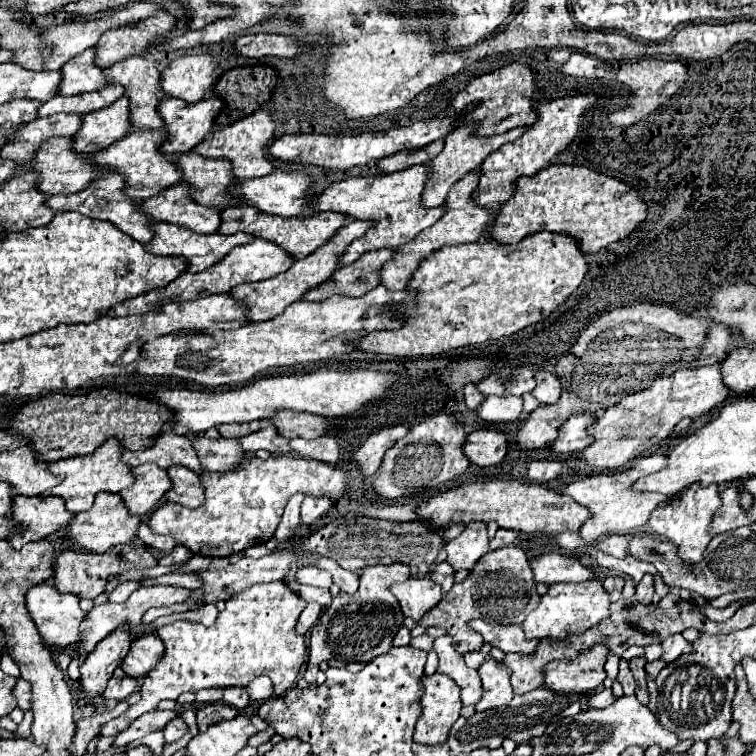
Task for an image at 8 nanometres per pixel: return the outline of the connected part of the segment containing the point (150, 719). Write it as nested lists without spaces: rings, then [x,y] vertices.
[[[155,709],[155,711],[147,713],[147,715],[141,715],[125,731],[115,735],[113,745],[115,747],[125,747],[125,745],[149,735],[149,733],[161,731],[175,717],[177,717],[177,711],[159,711],[159,709]]]

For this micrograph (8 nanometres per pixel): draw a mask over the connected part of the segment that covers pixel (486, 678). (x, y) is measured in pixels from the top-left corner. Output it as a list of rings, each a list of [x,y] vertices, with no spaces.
[[[487,657],[479,665],[477,671],[479,671],[481,681],[483,681],[483,697],[475,705],[477,711],[501,707],[513,699],[515,693],[513,693],[513,687],[509,683],[511,673],[507,673],[507,669],[503,669],[503,665],[499,665],[497,659]]]

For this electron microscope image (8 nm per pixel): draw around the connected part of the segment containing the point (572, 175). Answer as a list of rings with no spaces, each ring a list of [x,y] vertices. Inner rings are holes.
[[[549,165],[533,177],[519,177],[515,185],[515,195],[501,207],[491,229],[499,243],[519,243],[529,233],[553,231],[575,237],[583,253],[597,253],[625,239],[647,217],[647,203],[637,189],[583,165]]]

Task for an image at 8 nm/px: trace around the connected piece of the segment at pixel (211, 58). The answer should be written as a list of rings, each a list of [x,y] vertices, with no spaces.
[[[179,55],[161,71],[161,89],[169,97],[201,101],[219,81],[217,55]]]

